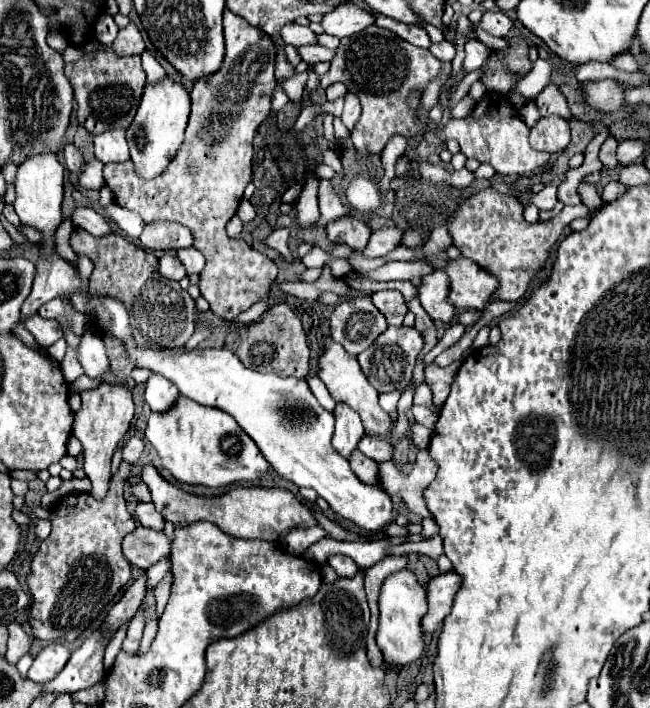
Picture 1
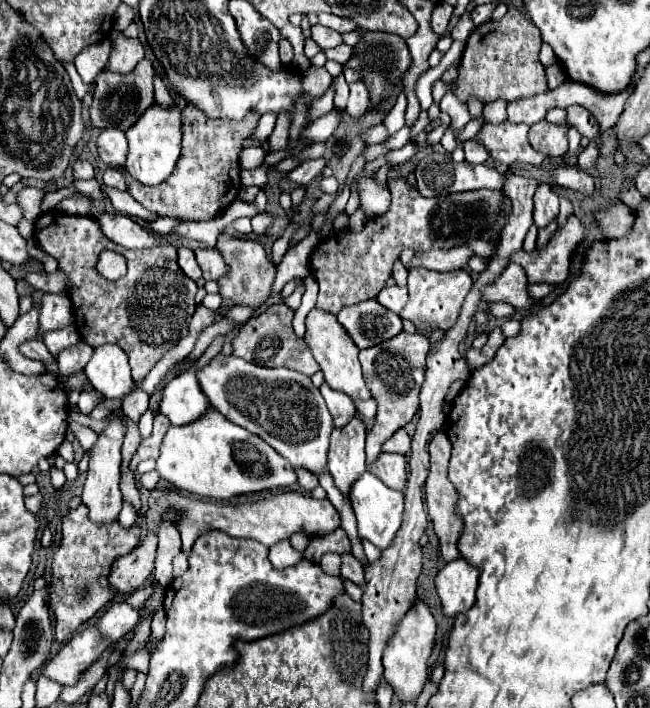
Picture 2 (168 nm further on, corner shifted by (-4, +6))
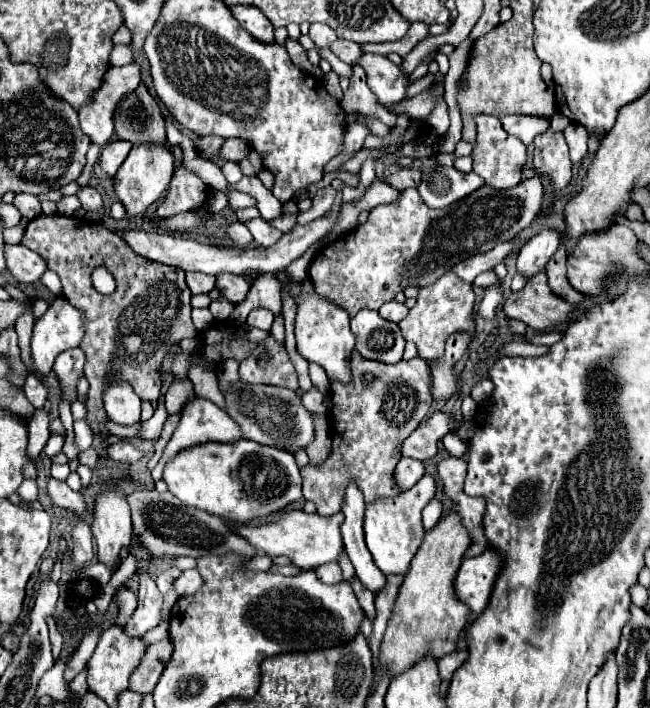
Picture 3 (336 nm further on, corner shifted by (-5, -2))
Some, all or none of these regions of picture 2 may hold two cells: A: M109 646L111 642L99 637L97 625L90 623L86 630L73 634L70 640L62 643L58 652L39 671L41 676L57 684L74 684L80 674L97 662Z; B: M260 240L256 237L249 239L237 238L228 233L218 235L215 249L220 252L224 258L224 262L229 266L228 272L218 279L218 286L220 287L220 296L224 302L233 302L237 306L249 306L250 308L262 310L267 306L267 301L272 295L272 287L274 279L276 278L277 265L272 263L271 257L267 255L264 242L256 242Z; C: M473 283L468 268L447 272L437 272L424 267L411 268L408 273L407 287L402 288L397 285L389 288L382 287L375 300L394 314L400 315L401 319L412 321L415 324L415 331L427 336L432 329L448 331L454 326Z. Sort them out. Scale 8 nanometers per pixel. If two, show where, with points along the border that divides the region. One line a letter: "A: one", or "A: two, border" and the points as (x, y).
A: one
B: one
C: two, border (407, 287), (408, 297), (401, 312), (398, 314)

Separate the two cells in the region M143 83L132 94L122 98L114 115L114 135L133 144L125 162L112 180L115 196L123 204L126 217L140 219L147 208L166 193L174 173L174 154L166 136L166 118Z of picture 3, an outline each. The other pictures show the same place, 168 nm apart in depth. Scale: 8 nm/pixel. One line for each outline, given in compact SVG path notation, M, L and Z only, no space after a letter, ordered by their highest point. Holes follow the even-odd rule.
M143 83L132 94L122 98L114 115L114 135L133 145L169 146L166 118Z
M133 145L125 162L121 164L112 180L115 196L123 204L126 217L140 219L147 208L166 193L174 173L174 154L171 147L152 145Z

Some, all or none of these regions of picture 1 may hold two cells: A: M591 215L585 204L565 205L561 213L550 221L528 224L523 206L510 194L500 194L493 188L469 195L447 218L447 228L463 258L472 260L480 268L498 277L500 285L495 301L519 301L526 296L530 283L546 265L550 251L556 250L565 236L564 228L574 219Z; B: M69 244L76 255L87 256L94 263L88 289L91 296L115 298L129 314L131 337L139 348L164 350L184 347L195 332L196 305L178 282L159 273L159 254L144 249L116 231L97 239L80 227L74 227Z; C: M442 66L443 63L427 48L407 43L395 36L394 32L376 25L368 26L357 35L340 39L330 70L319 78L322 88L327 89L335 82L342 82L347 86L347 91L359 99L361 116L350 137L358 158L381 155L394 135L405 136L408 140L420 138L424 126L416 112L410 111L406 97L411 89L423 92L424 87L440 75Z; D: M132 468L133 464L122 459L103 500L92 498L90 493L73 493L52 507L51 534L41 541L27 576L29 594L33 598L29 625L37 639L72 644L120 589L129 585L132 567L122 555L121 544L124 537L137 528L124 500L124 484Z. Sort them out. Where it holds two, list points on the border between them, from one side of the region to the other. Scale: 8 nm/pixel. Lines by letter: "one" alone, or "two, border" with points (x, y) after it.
A: one
B: one
C: one
D: one

